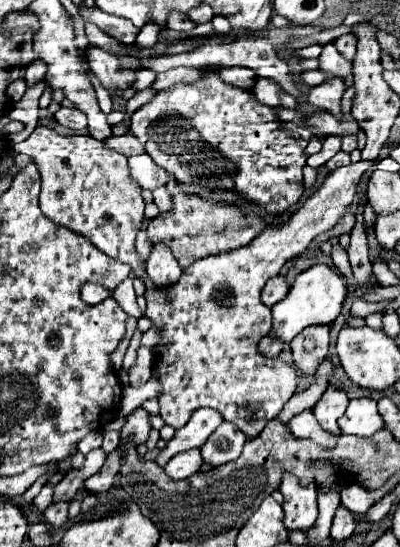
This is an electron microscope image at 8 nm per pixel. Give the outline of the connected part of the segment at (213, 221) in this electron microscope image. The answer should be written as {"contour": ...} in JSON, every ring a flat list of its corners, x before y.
{"contour":[[173,177,167,183,167,191,173,195,173,211,157,215,149,223,147,233,149,233,149,239,153,241,153,245,165,243,165,247,169,247,173,251,175,259,179,261,179,265,183,269,193,265,197,259,203,259,209,255,219,255,219,253,225,253,231,249,239,249,239,247,251,243,253,237,267,227,255,209,249,209,249,213,245,215,243,207,227,205,227,203,213,203,213,201,201,199,197,195,181,193,179,183]]}

